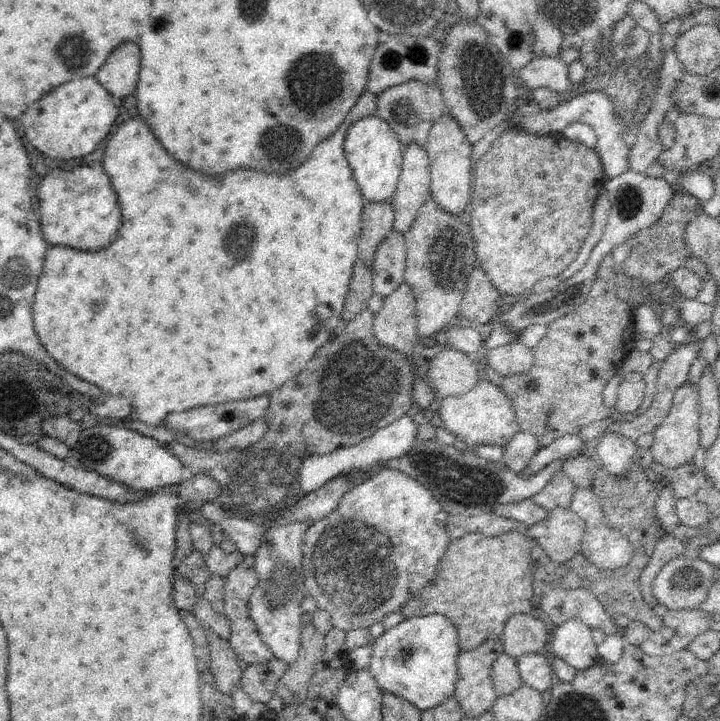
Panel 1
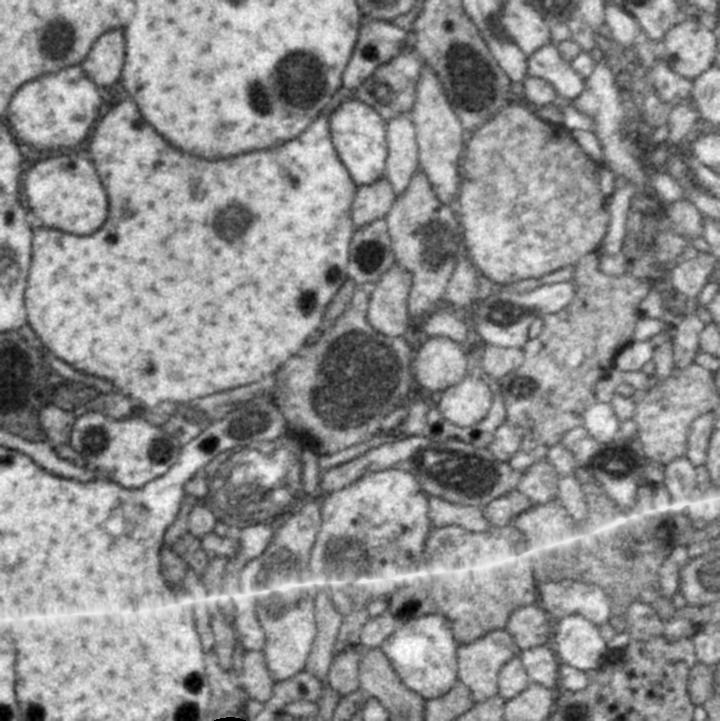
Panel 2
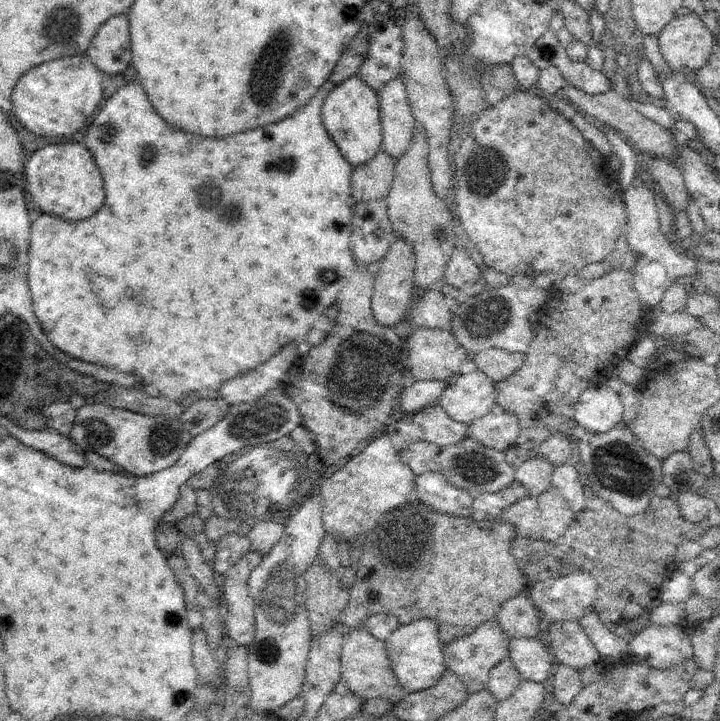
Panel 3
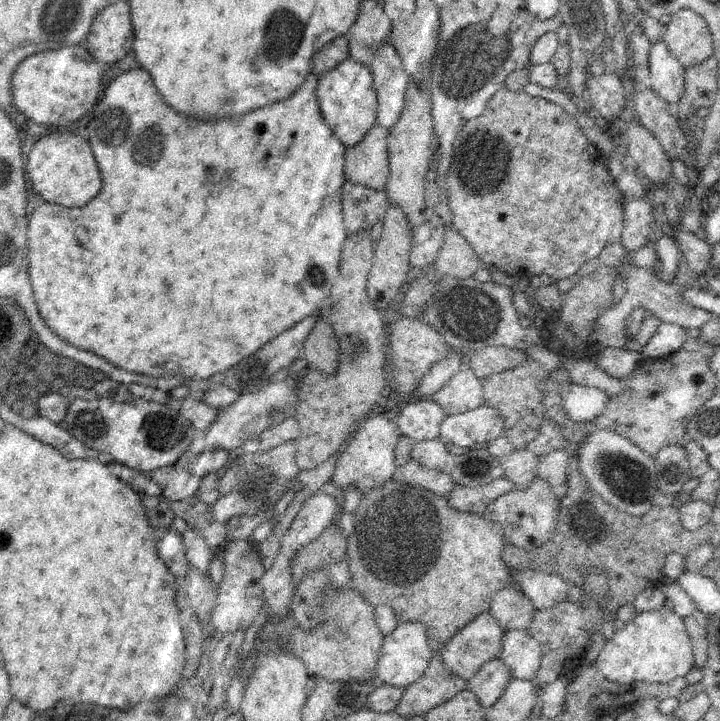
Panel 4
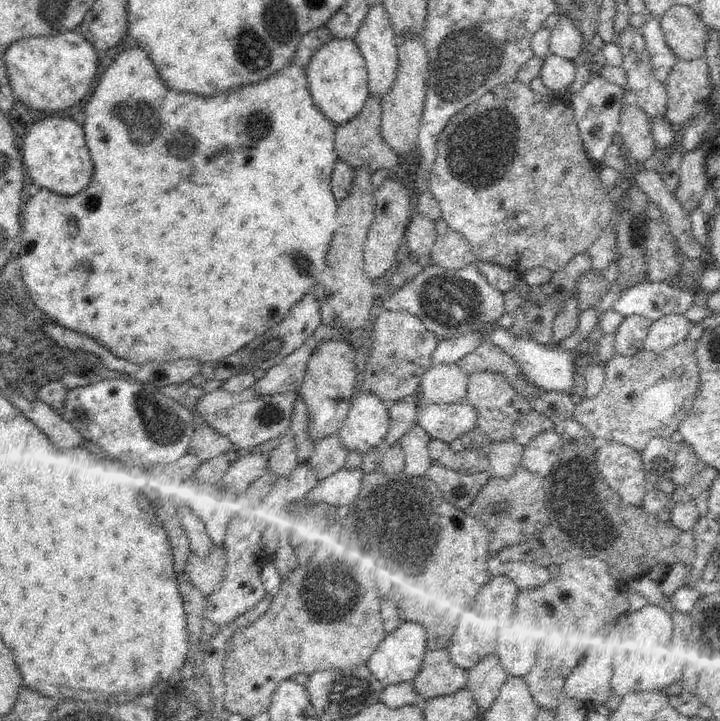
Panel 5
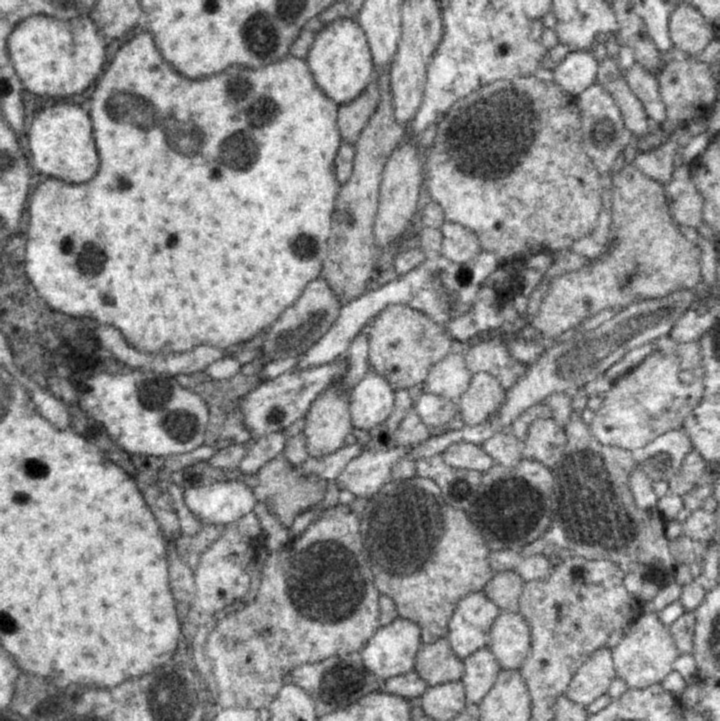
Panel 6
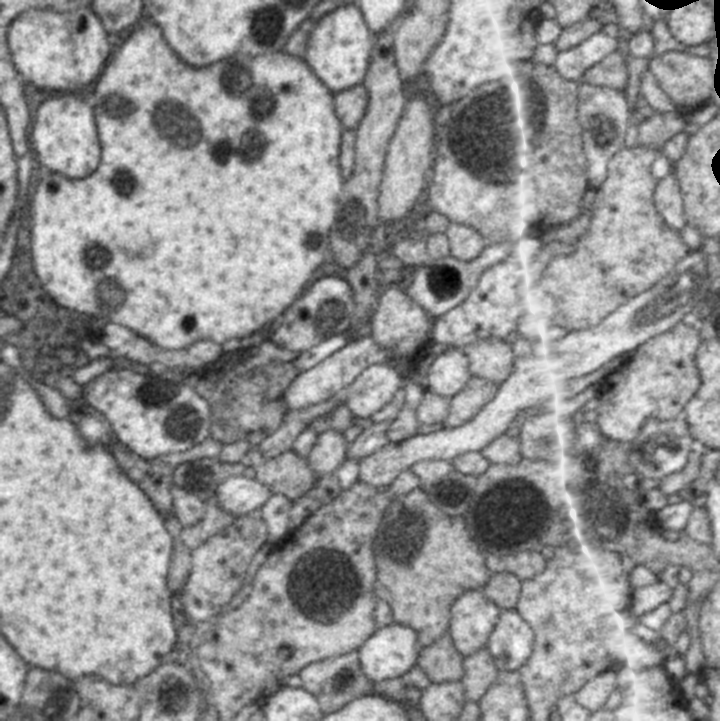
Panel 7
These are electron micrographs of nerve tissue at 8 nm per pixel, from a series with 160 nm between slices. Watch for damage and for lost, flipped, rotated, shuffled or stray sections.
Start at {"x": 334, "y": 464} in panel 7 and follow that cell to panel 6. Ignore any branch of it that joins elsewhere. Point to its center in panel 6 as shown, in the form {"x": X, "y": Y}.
{"x": 328, "y": 421}

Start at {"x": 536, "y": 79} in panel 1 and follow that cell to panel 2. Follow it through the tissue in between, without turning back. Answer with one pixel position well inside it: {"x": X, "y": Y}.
{"x": 546, "y": 63}

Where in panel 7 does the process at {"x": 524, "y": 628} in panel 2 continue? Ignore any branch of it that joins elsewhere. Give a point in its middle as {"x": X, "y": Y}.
{"x": 503, "y": 589}

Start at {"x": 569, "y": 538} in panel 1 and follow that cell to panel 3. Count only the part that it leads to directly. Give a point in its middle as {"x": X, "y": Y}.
{"x": 547, "y": 518}

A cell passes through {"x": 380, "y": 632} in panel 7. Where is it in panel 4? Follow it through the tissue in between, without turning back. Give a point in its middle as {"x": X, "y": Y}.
{"x": 407, "y": 653}

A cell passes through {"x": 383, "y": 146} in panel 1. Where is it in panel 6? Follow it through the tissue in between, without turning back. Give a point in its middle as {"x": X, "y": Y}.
{"x": 341, "y": 60}

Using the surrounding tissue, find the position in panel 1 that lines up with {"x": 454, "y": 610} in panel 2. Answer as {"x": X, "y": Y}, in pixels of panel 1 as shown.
{"x": 448, "y": 611}

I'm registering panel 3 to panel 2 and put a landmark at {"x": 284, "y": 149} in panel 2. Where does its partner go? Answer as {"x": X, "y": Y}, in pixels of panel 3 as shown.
{"x": 290, "y": 148}

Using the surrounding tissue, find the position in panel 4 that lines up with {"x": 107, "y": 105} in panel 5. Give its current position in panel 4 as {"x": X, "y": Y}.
{"x": 113, "y": 107}

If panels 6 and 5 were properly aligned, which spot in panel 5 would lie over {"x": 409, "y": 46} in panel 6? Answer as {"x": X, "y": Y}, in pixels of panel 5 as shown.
{"x": 403, "y": 44}

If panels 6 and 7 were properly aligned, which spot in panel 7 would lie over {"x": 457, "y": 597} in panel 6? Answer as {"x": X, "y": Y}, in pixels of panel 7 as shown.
{"x": 458, "y": 604}

